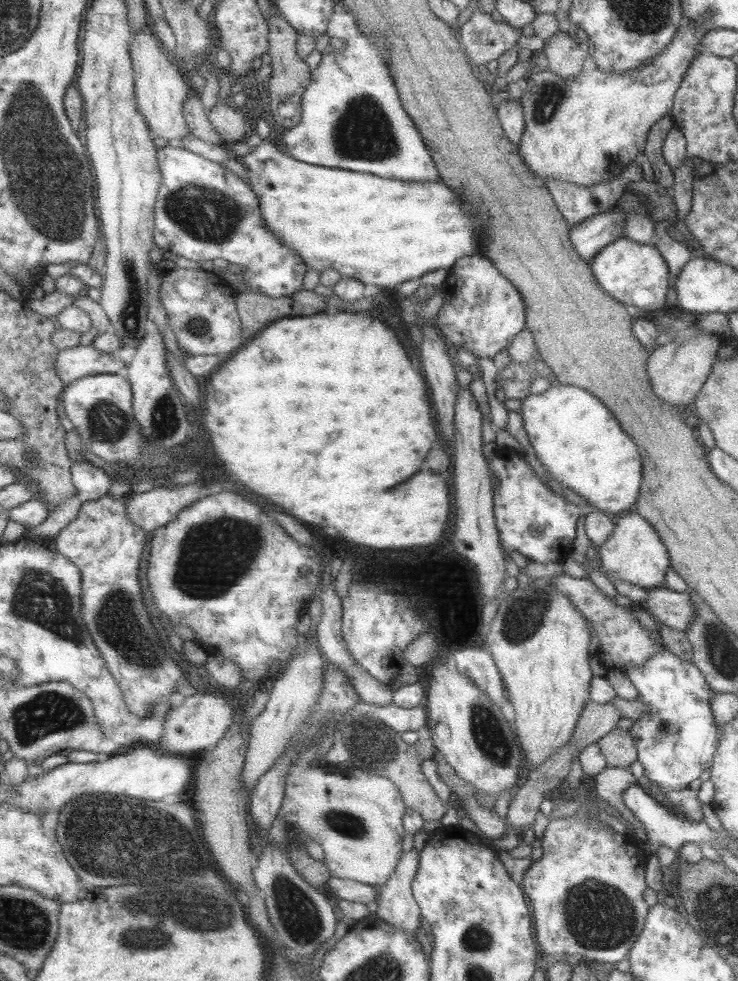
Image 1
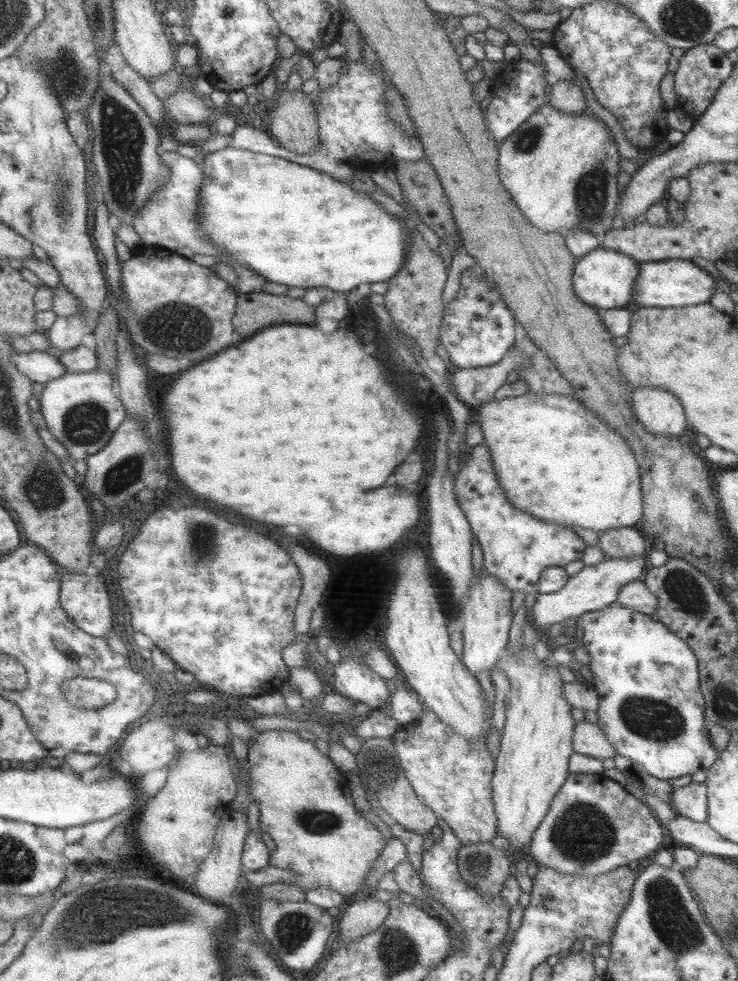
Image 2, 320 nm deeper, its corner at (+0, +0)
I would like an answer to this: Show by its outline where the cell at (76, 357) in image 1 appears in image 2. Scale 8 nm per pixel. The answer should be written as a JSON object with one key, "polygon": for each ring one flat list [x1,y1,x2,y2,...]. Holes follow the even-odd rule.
{"polygon":[[17,351,12,354,14,365,34,382,47,384,68,372,60,357,53,357,46,351,33,351,22,353]]}

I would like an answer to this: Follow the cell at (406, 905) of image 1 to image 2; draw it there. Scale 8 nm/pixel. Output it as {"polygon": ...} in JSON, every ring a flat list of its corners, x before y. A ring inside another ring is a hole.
{"polygon":[[365,898,350,904,339,922,340,943,359,941,359,939,371,935,384,924,389,916,388,902]]}

